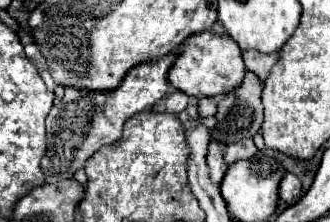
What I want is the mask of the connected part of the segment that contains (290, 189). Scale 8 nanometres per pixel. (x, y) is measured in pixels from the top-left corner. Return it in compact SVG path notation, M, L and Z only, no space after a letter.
M286 173L280 183L280 199L292 203L302 193L302 181L294 173Z

